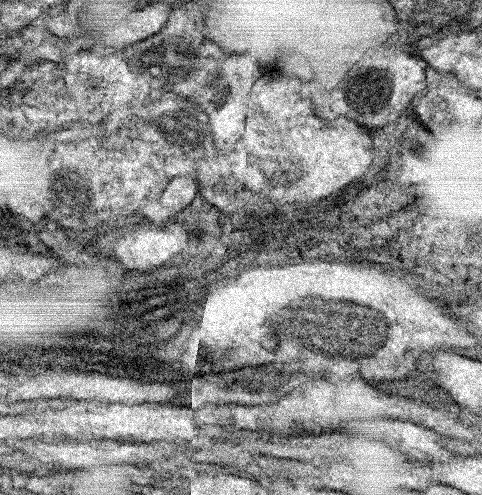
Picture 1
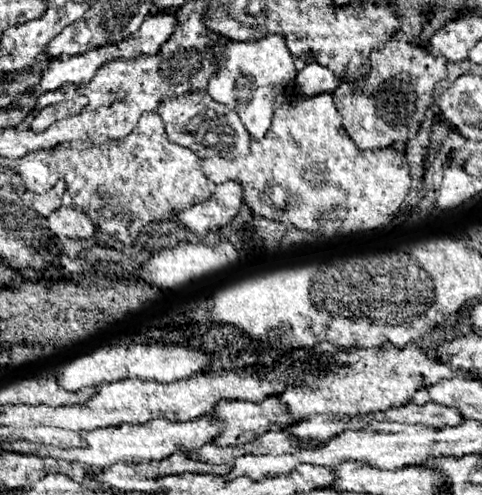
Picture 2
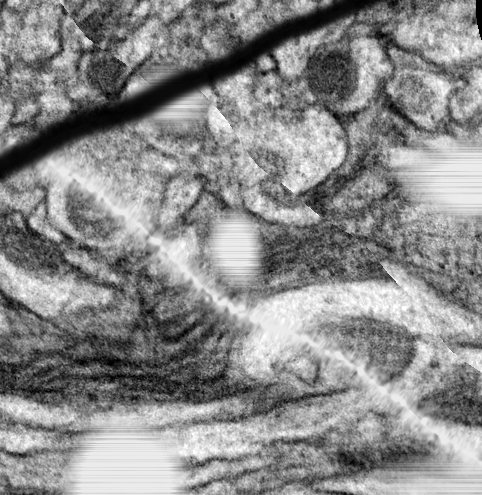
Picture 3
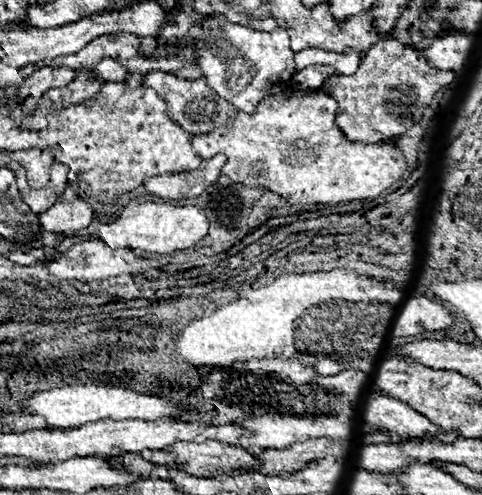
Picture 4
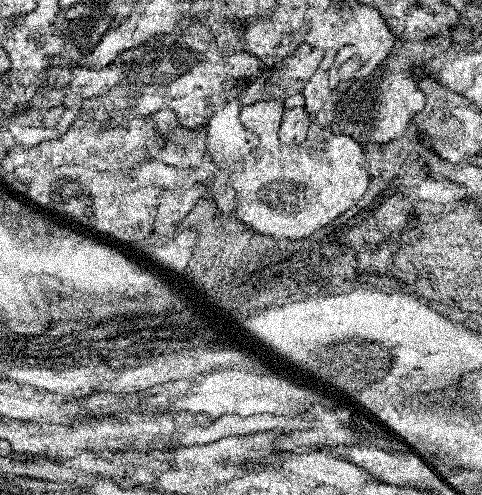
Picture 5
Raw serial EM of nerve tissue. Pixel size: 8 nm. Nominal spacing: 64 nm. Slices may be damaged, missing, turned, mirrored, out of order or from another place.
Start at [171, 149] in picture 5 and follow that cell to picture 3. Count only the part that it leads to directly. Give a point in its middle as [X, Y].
[167, 125]

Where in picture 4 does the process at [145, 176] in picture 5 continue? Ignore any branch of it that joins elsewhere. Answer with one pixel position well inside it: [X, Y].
[289, 146]

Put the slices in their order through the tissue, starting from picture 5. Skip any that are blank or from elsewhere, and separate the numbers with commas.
5, 3, 1, 2, 4

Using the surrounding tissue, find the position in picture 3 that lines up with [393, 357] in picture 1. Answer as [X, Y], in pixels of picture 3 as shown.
[420, 374]

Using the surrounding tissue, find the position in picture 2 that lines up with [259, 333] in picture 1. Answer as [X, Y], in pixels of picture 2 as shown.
[308, 305]

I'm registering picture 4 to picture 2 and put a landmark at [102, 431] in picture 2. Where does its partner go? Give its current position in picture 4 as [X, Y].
[94, 460]

